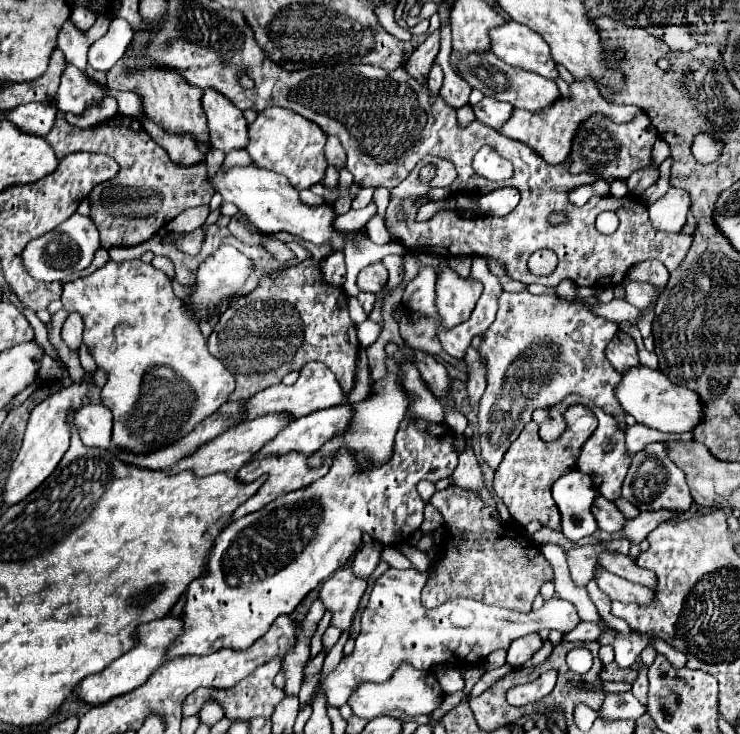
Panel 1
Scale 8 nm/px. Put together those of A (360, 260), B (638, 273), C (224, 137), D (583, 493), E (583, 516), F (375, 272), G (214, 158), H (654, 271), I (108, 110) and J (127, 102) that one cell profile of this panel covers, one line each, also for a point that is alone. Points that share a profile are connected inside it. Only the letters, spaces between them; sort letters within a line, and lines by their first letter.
A
B H
C
D E
F
G
I
J

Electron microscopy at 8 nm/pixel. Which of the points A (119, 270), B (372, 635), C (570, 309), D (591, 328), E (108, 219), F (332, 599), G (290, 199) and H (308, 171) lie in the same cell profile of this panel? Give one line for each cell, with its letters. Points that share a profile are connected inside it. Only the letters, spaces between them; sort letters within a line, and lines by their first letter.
A
B
C D
E
F
G
H

